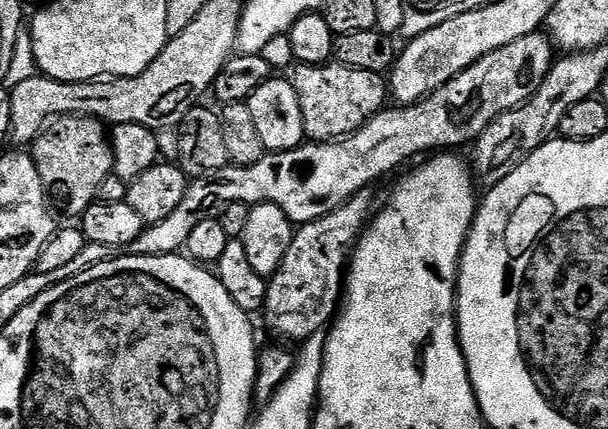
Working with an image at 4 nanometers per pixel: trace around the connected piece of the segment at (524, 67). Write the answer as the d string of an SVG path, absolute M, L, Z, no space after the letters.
M536 31L529 35L521 35L521 39L513 39L513 43L505 43L505 47L497 47L497 51L489 51L489 55L465 67L465 71L449 79L449 83L434 89L428 97L416 101L414 105L380 109L356 133L350 133L348 137L340 137L337 141L304 143L295 149L280 153L267 151L257 163L252 165L229 163L223 169L196 176L188 184L185 199L181 199L177 211L161 219L161 223L147 225L143 233L127 245L126 252L135 259L162 259L178 254L186 250L189 234L200 223L218 218L223 209L229 207L229 203L245 203L249 206L273 203L281 207L281 211L285 211L285 215L289 215L289 219L296 226L309 223L313 219L321 219L329 215L329 211L341 207L353 195L370 190L372 188L370 185L374 181L379 181L386 173L401 168L406 161L414 162L432 151L455 151L458 150L455 149L458 145L470 146L478 141L481 134L489 127L489 123L524 105L535 94L537 87L541 87L545 75L549 75L553 64L551 49L553 50L553 42L546 32Z

